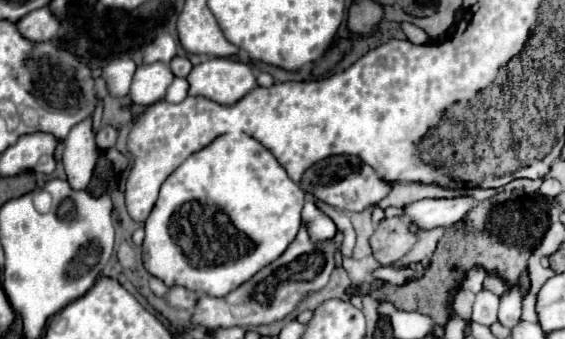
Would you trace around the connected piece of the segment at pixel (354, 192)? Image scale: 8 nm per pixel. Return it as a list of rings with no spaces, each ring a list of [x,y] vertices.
[[[329,156],[313,164],[301,180],[301,186],[305,192],[313,194],[321,202],[335,206],[339,210],[351,210],[361,212],[369,206],[377,206],[379,200],[383,200],[391,192],[391,182],[383,180],[369,164],[359,160],[357,156]]]

